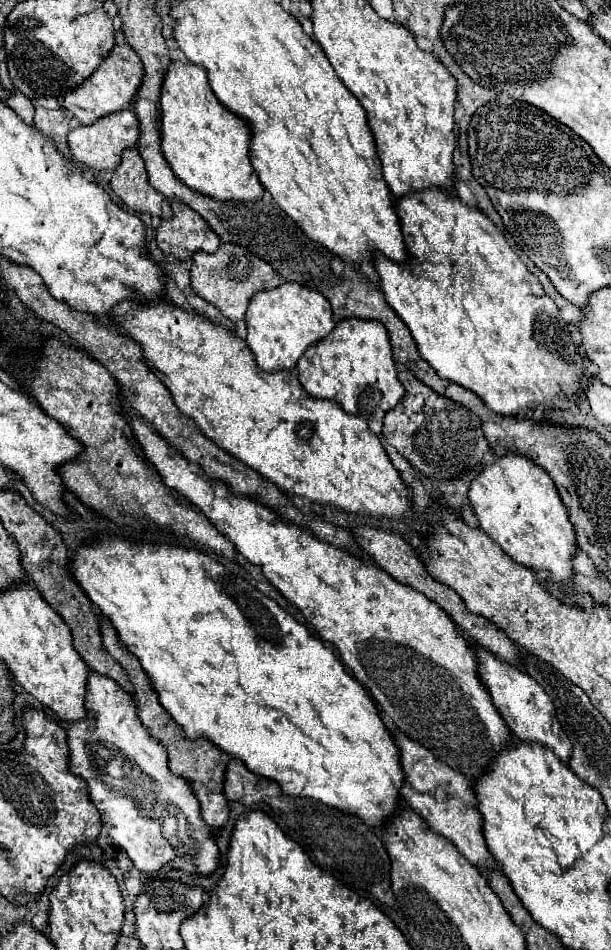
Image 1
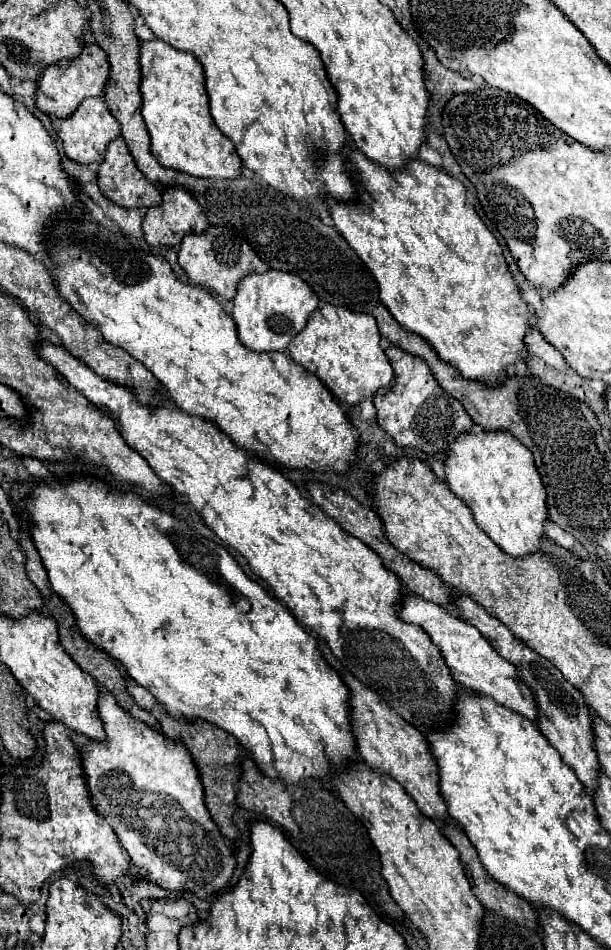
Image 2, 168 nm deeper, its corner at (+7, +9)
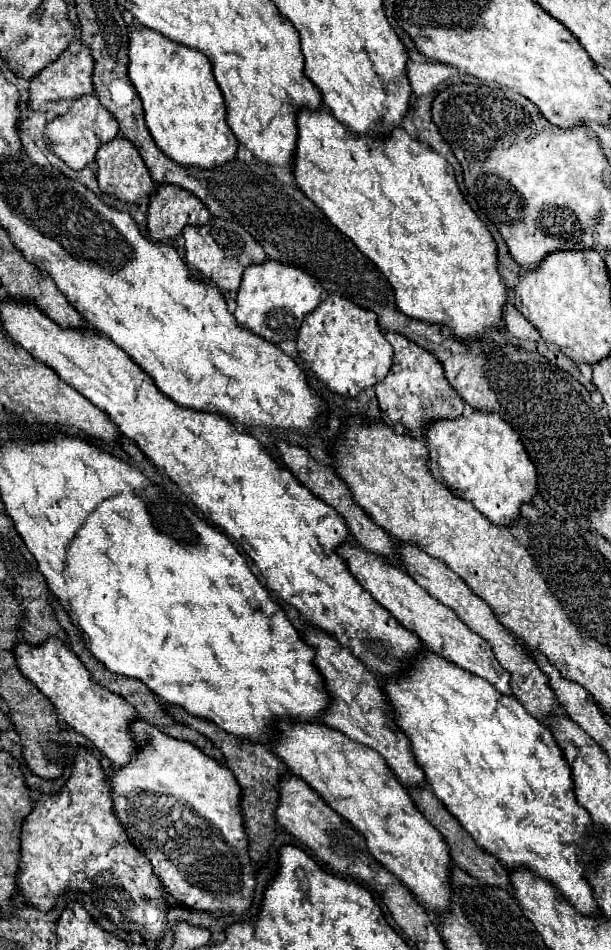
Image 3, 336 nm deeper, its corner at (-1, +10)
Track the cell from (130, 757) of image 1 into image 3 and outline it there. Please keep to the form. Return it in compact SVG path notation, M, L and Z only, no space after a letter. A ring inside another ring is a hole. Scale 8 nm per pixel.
M136 720L132 732L140 744L140 752L132 756L130 764L116 768L116 774L110 780L110 786L114 786L114 810L118 820L134 844L150 858L166 892L178 902L198 912L216 914L214 918L248 912L256 892L256 870L248 858L248 836L240 810L242 794L234 774L194 744L166 736L144 720Z

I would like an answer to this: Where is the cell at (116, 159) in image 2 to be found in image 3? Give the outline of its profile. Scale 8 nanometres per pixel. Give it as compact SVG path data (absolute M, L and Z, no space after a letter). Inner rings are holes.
M116 136L114 140L110 140L108 144L98 148L96 164L98 164L96 178L98 178L98 184L100 184L102 192L106 192L108 196L114 196L118 200L124 200L124 202L146 204L148 206L148 198L154 192L156 184L154 184L146 164L142 162L142 158L140 158L140 154L138 154L138 150L134 148L132 142L128 142L122 136Z

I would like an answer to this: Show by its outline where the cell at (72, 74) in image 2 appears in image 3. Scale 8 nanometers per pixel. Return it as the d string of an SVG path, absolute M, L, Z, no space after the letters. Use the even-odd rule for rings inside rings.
M74 38L74 42L52 64L48 64L44 70L30 78L28 106L30 110L42 110L52 116L58 116L68 110L72 100L92 92L92 54L88 52L88 48L84 48L84 44L80 44L78 38Z

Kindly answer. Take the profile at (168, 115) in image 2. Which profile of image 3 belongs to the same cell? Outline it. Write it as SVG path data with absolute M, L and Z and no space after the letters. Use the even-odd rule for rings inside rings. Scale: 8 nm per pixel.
M128 26L128 60L128 78L142 100L146 126L168 158L200 168L220 166L234 158L238 140L226 124L224 96L202 52L180 46L152 28Z

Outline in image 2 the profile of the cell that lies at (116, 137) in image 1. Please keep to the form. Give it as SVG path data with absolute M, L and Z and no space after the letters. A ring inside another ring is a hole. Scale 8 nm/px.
M92 97L82 101L82 105L76 109L74 115L70 115L68 119L52 119L52 125L64 143L66 155L72 161L84 163L84 165L100 165L104 161L108 143L120 137L120 123L110 113L104 97Z

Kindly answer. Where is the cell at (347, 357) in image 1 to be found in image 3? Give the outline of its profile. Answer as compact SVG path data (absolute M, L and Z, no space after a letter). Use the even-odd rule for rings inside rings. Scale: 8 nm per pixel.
M328 294L306 314L296 336L296 348L308 368L326 382L332 392L342 396L356 396L364 388L378 384L392 364L392 346L378 326L378 316L338 294Z

